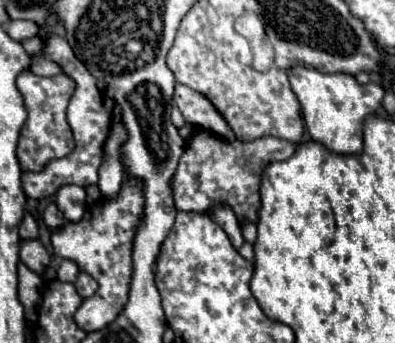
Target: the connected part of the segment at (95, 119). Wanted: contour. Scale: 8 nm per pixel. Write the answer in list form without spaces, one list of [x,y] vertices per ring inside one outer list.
[[[49,35],[47,37],[47,47],[45,47],[45,57],[51,57],[55,63],[63,65],[63,73],[67,73],[75,83],[77,89],[69,101],[67,107],[67,121],[73,129],[73,137],[77,147],[63,159],[53,159],[47,163],[47,167],[39,173],[23,173],[23,191],[31,199],[45,199],[57,193],[59,187],[63,185],[79,185],[87,187],[97,183],[97,169],[101,165],[101,155],[103,155],[103,143],[109,133],[111,125],[111,109],[113,109],[113,99],[107,93],[101,93],[97,87],[97,79],[85,69],[85,65],[75,57],[71,47],[67,45],[65,37]]]

